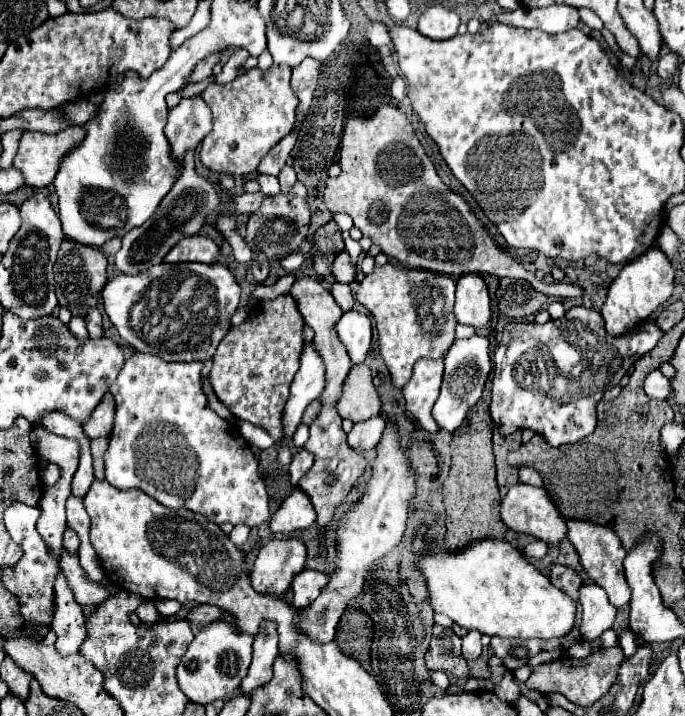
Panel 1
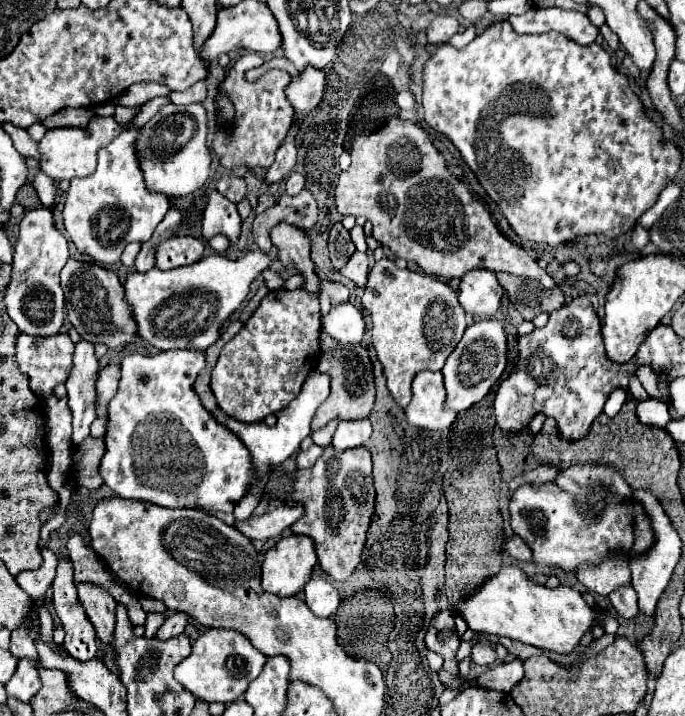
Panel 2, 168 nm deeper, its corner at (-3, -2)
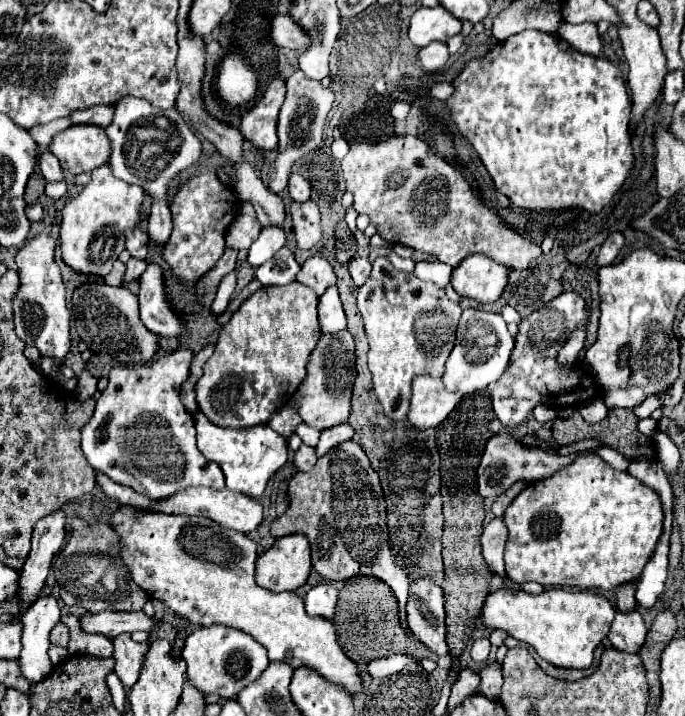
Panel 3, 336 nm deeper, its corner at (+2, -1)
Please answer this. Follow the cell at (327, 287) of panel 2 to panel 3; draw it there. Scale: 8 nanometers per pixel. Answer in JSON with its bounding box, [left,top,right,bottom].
[296,256,336,297]

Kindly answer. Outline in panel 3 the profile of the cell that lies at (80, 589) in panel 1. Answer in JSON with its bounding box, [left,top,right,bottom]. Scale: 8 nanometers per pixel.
[112,634,146,686]

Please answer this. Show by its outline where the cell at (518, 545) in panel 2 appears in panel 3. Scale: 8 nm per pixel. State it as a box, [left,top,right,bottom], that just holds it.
[482,518,508,576]

